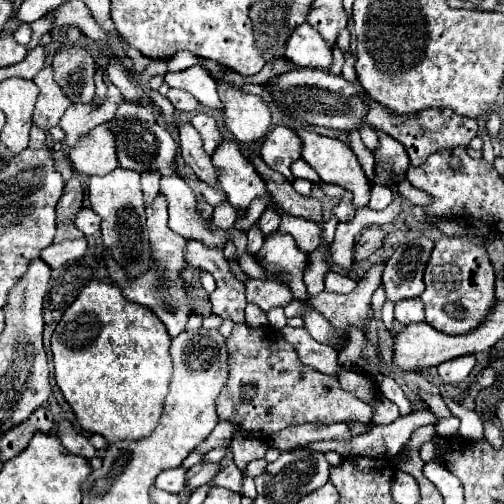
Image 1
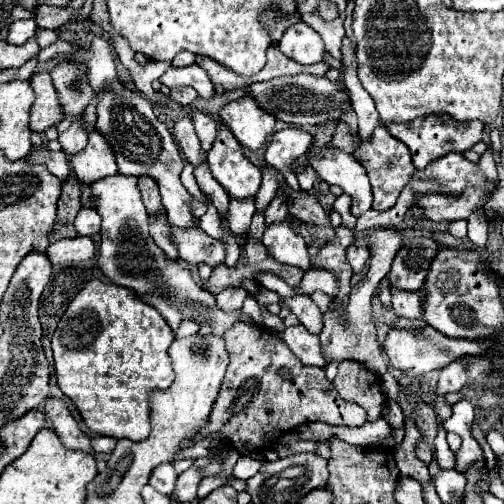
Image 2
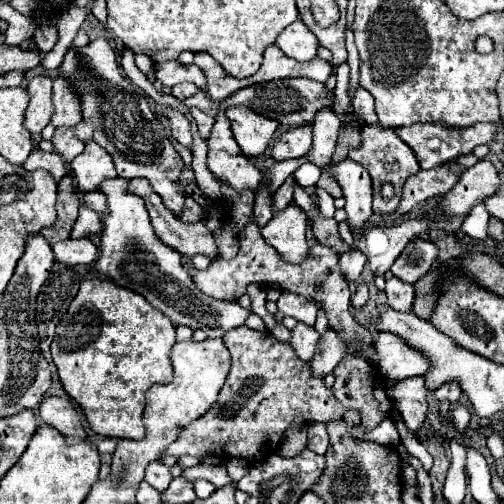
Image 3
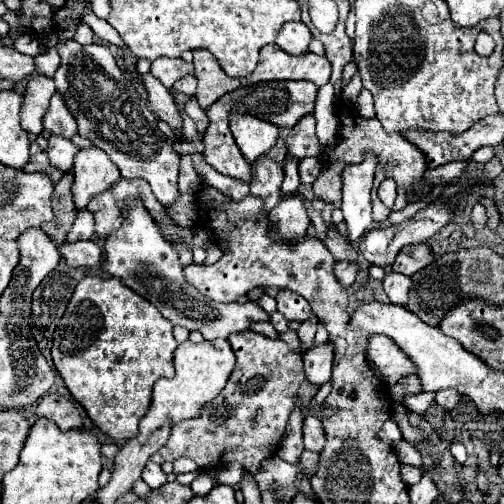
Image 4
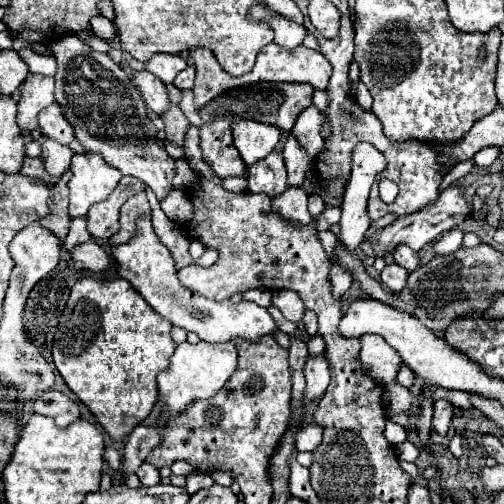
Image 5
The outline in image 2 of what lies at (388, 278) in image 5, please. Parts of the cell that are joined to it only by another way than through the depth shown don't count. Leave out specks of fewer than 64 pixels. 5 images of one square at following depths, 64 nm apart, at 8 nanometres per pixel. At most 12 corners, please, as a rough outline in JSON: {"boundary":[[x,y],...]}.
{"boundary":[[390,286],[392,310],[420,318],[420,292]]}

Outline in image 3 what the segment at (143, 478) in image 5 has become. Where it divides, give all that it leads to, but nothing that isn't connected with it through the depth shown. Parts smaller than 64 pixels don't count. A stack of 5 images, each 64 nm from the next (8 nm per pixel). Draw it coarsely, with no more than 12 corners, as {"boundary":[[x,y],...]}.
{"boundary":[[162,462],[146,468],[144,480],[158,492],[172,482],[170,468]]}

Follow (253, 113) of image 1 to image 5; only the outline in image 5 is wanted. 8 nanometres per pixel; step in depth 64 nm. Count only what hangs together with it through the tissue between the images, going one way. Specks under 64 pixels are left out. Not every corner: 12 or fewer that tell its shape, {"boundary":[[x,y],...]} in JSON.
{"boundary":[[234,122],[234,146],[248,168],[280,140],[276,126]]}

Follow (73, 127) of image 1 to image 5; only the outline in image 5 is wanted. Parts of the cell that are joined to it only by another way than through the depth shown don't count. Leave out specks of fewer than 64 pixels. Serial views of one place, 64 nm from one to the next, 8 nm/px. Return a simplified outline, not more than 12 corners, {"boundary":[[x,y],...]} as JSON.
{"boundary":[[52,140],[42,144],[40,158],[50,176],[60,178],[72,150]]}

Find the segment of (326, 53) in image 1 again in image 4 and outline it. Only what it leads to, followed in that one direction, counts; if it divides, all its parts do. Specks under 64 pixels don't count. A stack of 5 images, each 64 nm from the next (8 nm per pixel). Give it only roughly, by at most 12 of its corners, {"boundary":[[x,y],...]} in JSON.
{"boundary":[[286,22],[276,44],[304,54],[312,34],[302,22]]}

